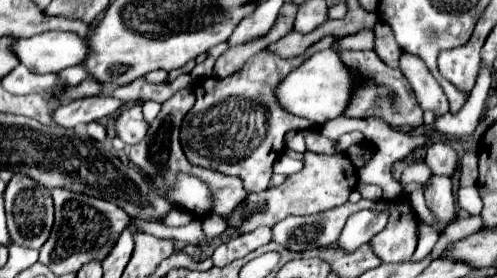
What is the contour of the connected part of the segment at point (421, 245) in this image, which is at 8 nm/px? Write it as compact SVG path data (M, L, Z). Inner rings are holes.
M420 224L420 228L418 228L418 246L416 246L416 252L414 252L414 256L410 260L412 262L424 260L432 252L436 240L438 240L438 234L434 232L434 228L430 228L426 224Z

